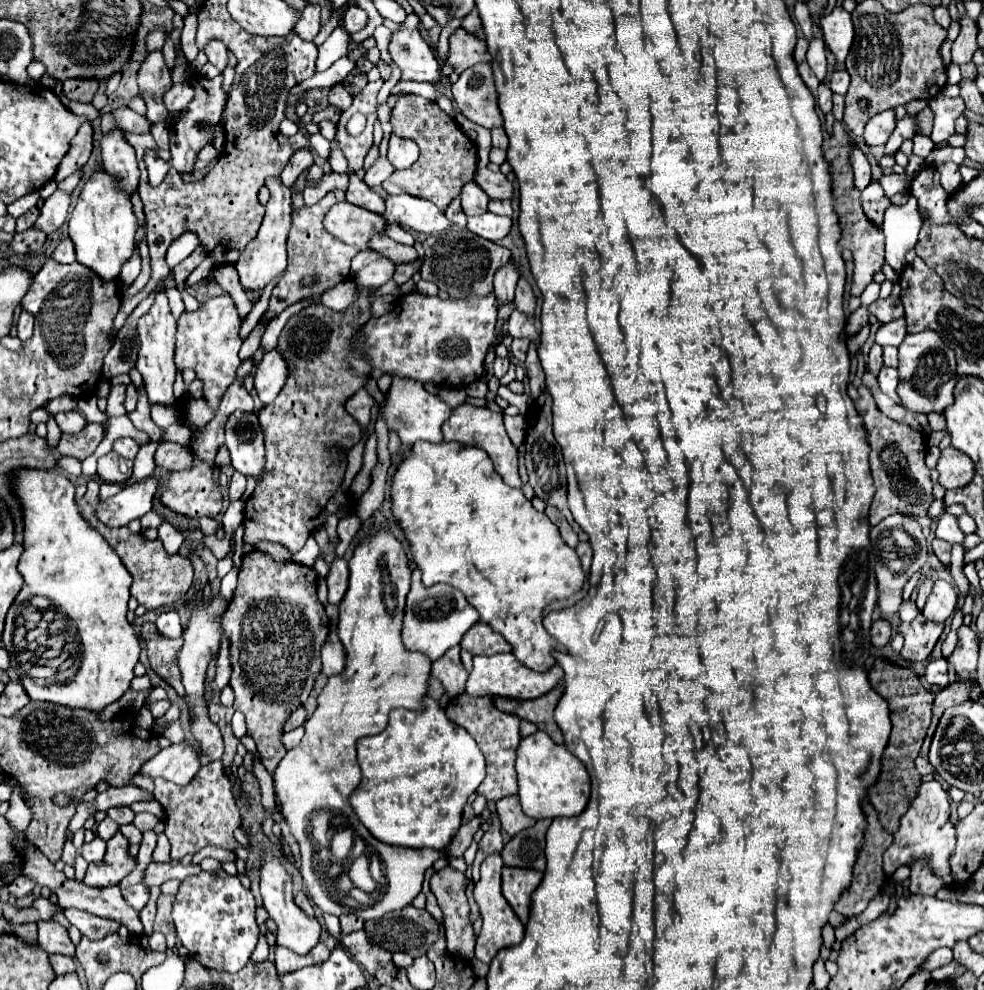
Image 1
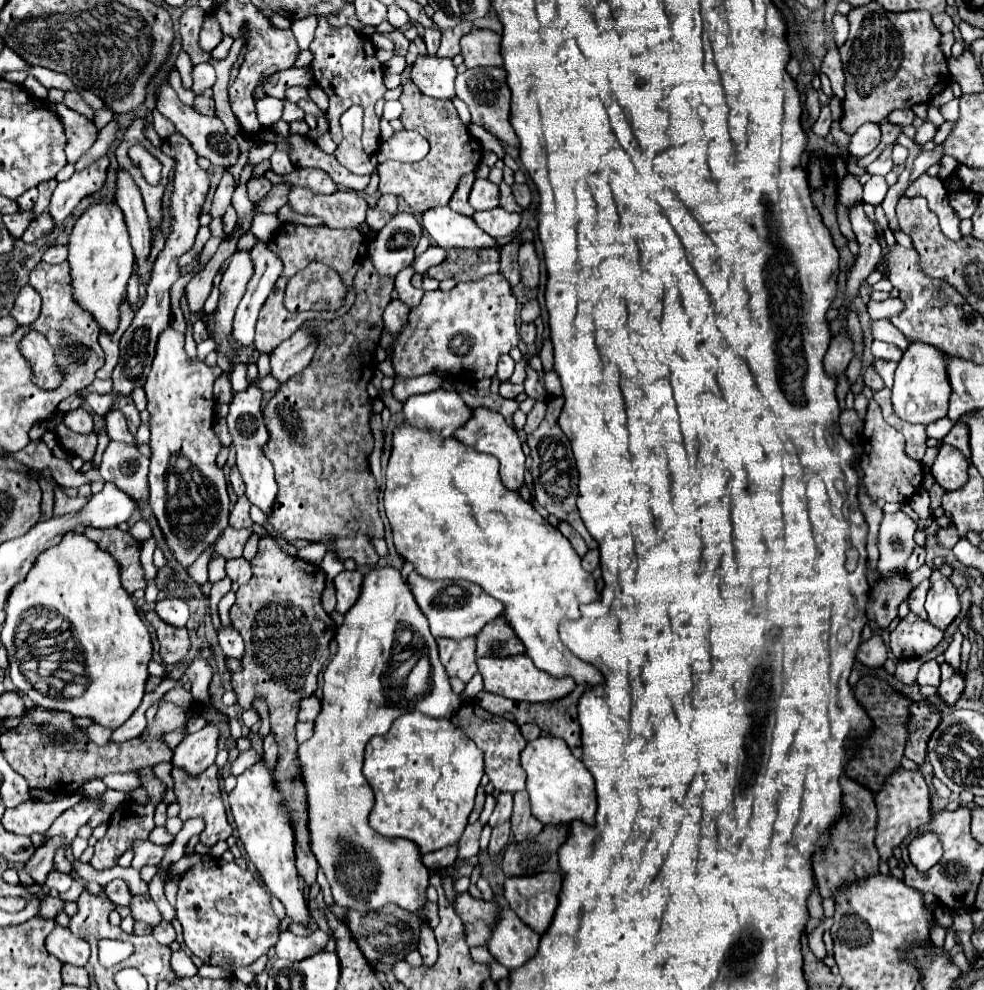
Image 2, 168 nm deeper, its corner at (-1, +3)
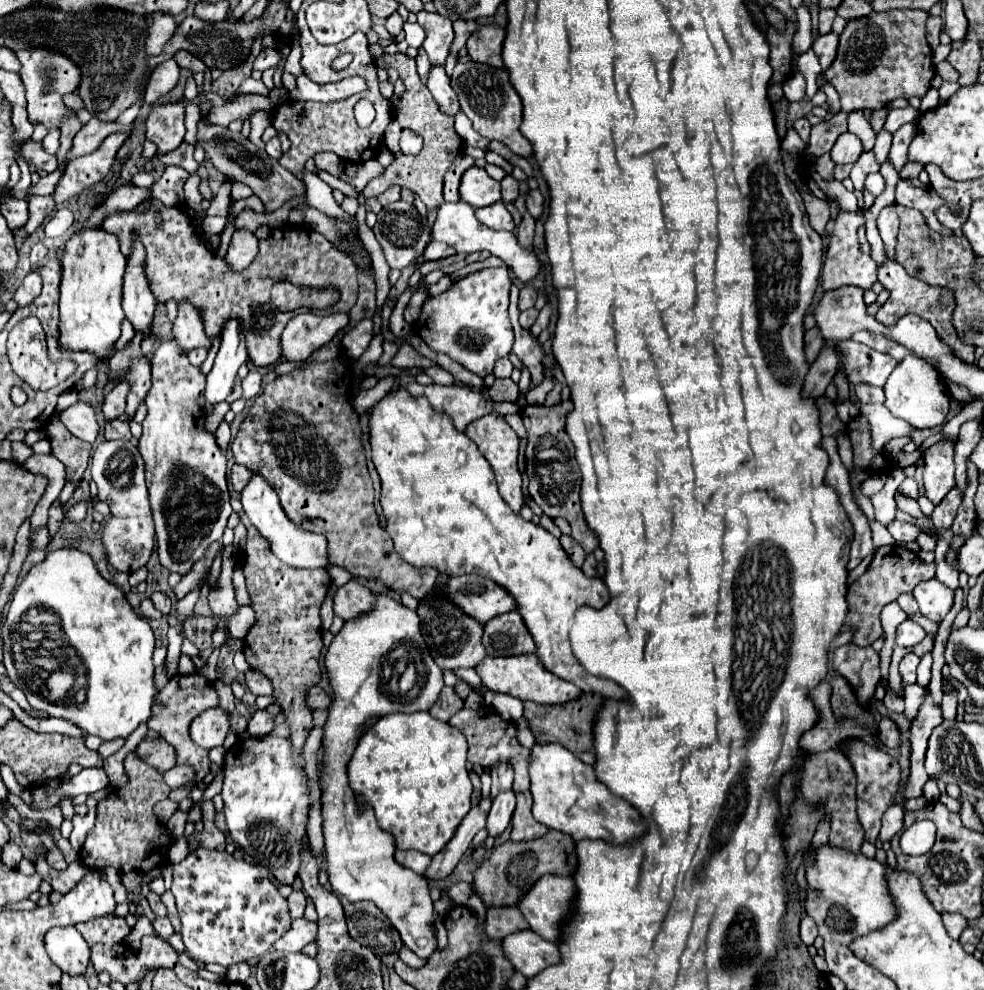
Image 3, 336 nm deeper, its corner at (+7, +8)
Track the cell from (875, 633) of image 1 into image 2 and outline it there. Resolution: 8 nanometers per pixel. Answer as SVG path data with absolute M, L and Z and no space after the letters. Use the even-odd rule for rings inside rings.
M874 633L868 641L864 641L858 647L856 659L862 661L868 667L880 667L880 665L884 665L884 661L886 661L886 643L884 643L884 639L878 633Z

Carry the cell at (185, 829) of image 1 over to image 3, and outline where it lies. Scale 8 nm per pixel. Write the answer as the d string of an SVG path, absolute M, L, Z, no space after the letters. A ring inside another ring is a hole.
M192 672L186 676L172 676L168 680L168 684L160 690L158 694L158 708L154 708L154 716L148 722L148 728L158 732L160 738L164 738L168 744L174 744L176 752L178 752L178 764L190 764L196 768L196 778L202 780L208 774L210 768L210 758L206 748L200 748L192 742L190 738L190 724L192 720L204 712L210 706L218 706L220 698L218 692L214 688L214 682L210 682L208 678L204 678L200 672Z

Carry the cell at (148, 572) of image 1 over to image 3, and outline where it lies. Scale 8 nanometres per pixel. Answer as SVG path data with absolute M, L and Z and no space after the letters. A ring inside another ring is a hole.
M12 442L12 458L18 462L18 464L24 464L32 454L32 448L26 446L24 442Z

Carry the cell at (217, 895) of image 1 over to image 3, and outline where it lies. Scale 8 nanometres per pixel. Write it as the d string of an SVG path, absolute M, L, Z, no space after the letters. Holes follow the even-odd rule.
M194 850L180 864L174 864L172 894L176 898L178 914L182 918L182 940L186 952L200 964L224 964L232 966L262 956L272 948L272 944L290 930L290 910L286 898L280 896L274 876L264 866L248 864L246 860L236 860L228 852L220 850Z

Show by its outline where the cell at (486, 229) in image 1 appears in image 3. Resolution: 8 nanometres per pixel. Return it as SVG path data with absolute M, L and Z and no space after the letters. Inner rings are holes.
M496 202L492 206L486 206L486 208L478 208L476 210L476 218L486 224L488 228L492 230L514 230L516 224L514 224L514 218L510 216L510 212L506 210L504 202Z

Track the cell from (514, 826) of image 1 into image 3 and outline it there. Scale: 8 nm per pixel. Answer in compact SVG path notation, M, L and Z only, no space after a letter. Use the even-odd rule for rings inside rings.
M518 792L516 798L518 798L518 804L512 816L512 840L522 842L522 840L534 840L534 838L546 836L548 828L538 820L534 820L532 816L532 794Z

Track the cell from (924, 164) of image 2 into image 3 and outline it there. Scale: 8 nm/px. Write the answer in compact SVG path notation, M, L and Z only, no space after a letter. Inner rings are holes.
M886 206L882 208L878 220L876 220L876 226L878 226L878 232L884 240L884 246L886 246L886 252L888 256L894 260L896 258L896 234L898 234L898 226L900 226L900 220L898 220L898 214L896 214L896 208L894 206Z

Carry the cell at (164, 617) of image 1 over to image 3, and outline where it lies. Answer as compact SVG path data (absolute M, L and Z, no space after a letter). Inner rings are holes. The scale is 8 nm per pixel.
M154 592L152 596L150 596L150 600L154 602L154 606L166 616L166 614L170 614L170 610L172 610L172 602L170 602L170 598L164 594L164 592Z

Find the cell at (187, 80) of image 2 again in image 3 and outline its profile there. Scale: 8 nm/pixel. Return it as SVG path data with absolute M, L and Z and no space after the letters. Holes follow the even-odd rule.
M184 102L154 104L146 120L146 138L156 144L156 154L168 154L184 142Z

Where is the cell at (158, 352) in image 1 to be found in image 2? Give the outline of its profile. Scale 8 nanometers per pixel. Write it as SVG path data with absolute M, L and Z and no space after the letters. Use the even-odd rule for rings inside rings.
M166 327L156 343L156 355L152 361L152 371L148 373L144 391L148 399L148 411L150 411L150 505L158 519L158 525L162 533L166 535L168 547L174 553L174 557L184 565L190 567L198 555L212 545L220 531L228 525L228 513L230 513L230 499L226 493L226 477L222 469L216 465L216 455L220 451L220 441L216 439L212 431L214 421L214 395L212 395L212 383L220 375L220 367L206 367L206 363L188 363L184 353L184 335L176 333L174 329Z

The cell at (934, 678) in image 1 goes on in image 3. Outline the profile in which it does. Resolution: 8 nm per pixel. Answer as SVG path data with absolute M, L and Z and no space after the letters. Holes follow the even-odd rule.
M910 652L902 658L900 662L900 676L902 676L902 684L914 684L916 682L916 666L918 666L920 658Z

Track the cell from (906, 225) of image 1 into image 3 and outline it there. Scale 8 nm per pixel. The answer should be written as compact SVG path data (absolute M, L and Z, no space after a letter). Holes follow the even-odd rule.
M884 129L877 134L873 151L880 165L882 165L887 159L892 144L892 136L891 133Z

